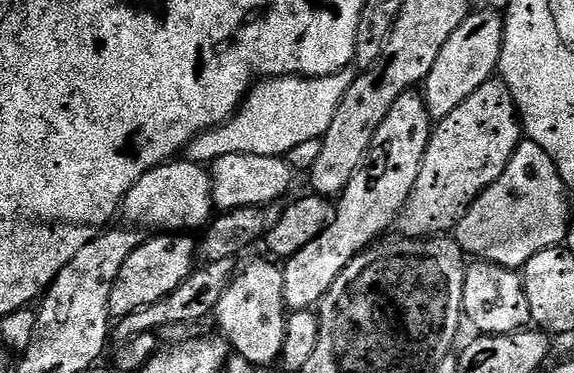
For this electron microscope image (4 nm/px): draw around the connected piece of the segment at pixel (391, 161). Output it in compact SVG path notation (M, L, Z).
M407 91L395 99L391 111L387 111L387 119L379 123L379 131L375 131L375 139L371 143L365 161L357 169L356 175L350 179L345 192L340 194L335 205L332 221L322 233L311 243L307 243L294 257L288 258L283 265L283 295L286 306L290 310L313 309L324 299L326 291L335 283L335 279L370 245L382 236L381 233L388 225L392 226L401 215L401 210L409 203L409 196L413 193L415 183L419 179L419 171L423 163L425 148L429 142L431 132L431 114L425 108L425 99L420 92Z

